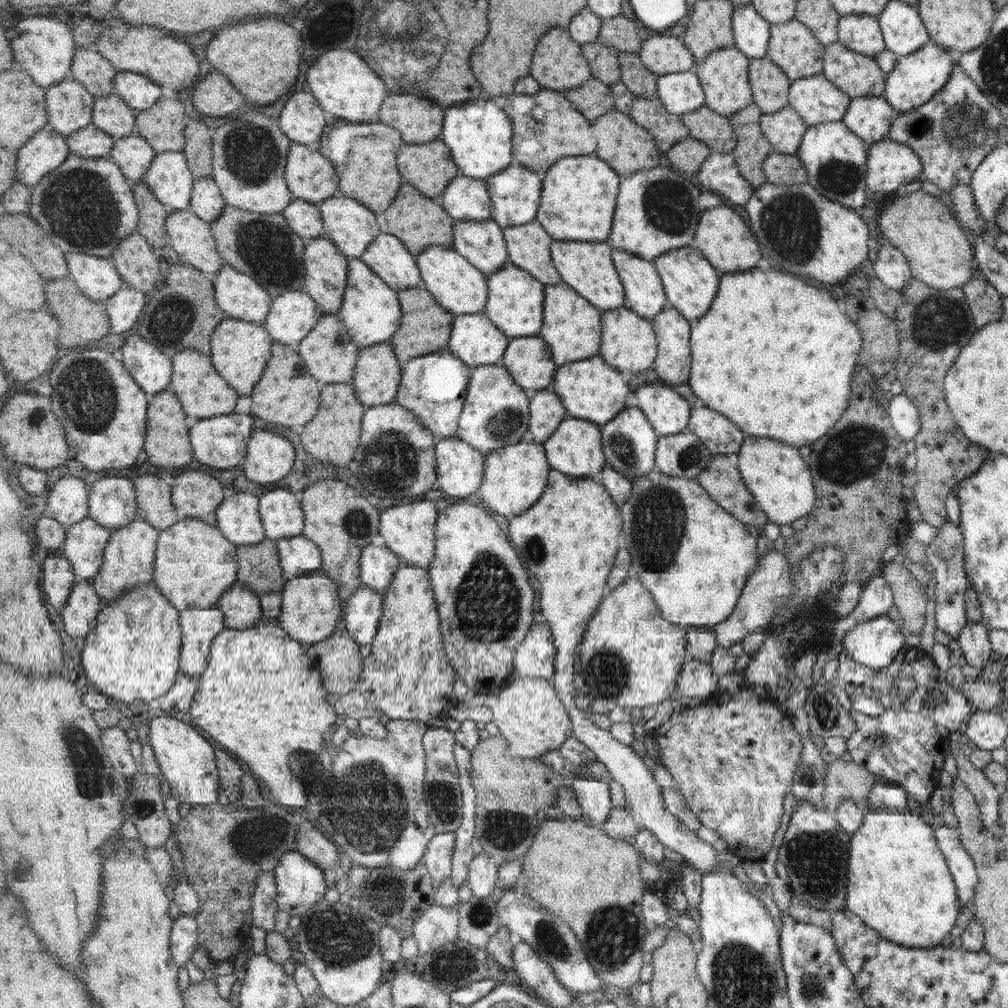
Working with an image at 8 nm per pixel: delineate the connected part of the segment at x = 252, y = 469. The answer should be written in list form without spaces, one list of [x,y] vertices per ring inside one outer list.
[[[255,428],[244,458],[244,474],[250,482],[279,482],[288,477],[296,458],[293,443],[283,435]]]

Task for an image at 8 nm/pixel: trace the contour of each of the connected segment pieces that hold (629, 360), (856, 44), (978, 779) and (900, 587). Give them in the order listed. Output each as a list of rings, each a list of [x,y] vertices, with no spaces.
[[[625,306],[602,312],[602,345],[600,355],[626,376],[645,372],[658,355],[658,338],[652,321]]]
[[[875,15],[842,16],[837,40],[847,50],[872,58],[884,49],[884,42]]]
[[[961,731],[949,732],[948,754],[951,754],[955,760],[956,776],[972,794],[985,830],[995,838],[1006,842],[1002,828],[998,824],[997,807],[1000,790],[985,778],[980,769],[969,762],[968,757],[961,753],[958,747],[958,742],[961,740],[964,740]]]
[[[900,559],[887,562],[882,568],[881,576],[890,584],[892,605],[901,616],[903,633],[919,636],[927,599],[924,587],[915,580]]]

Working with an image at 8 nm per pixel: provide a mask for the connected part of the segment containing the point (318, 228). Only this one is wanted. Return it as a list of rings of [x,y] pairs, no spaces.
[[[295,198],[283,213],[295,234],[299,234],[303,238],[305,236],[309,236],[309,238],[323,236],[325,223],[323,223],[323,215],[318,205]]]

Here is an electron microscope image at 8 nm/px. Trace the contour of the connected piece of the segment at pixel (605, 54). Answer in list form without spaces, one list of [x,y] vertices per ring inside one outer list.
[[[598,41],[582,45],[582,51],[592,69],[592,77],[612,87],[622,81],[620,50]]]

